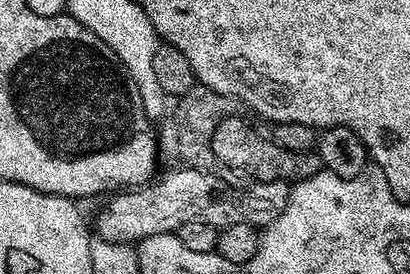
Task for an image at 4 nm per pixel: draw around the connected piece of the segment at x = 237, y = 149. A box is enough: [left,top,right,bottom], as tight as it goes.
[210,114,322,184]

